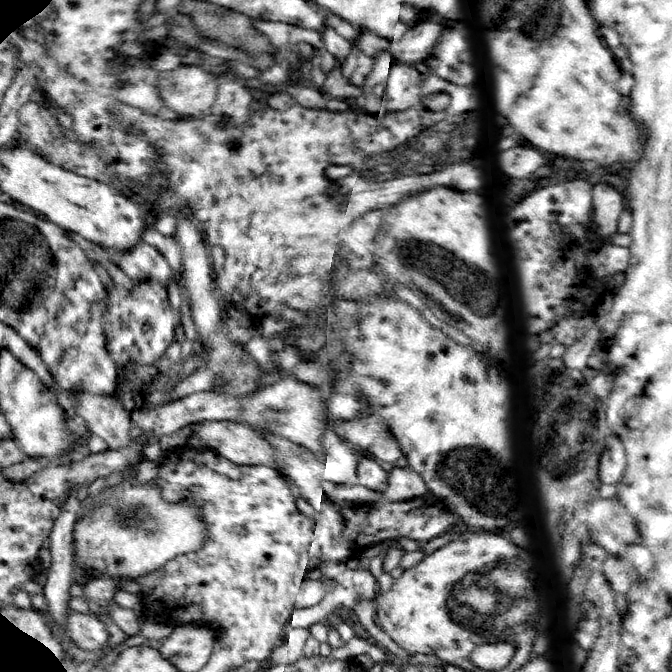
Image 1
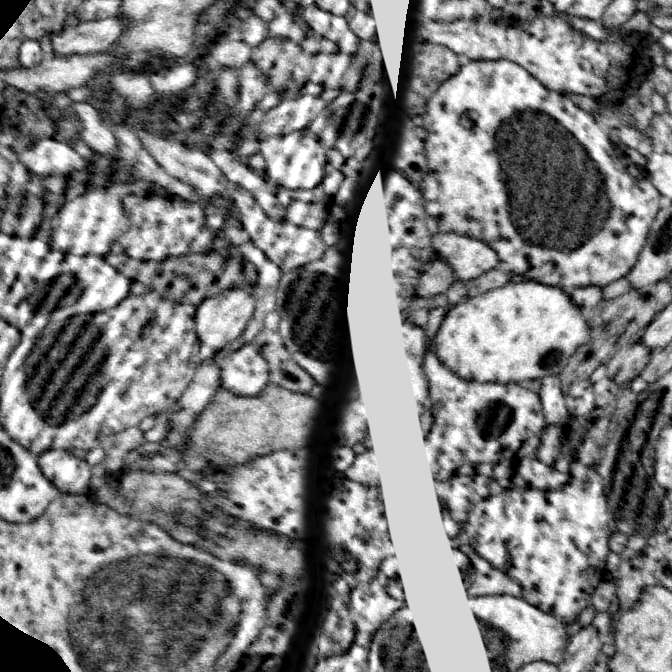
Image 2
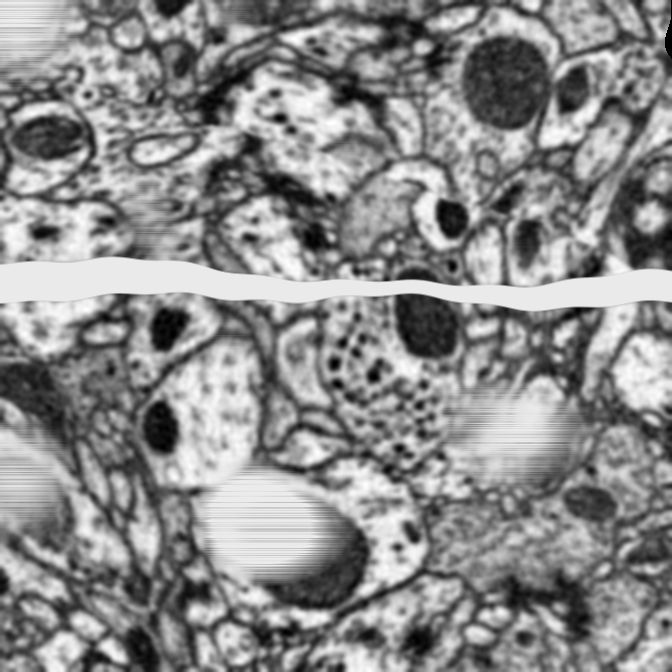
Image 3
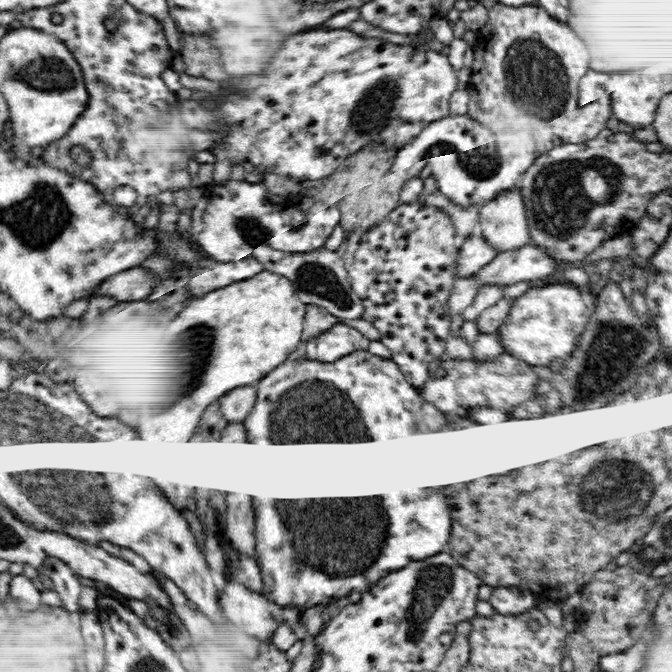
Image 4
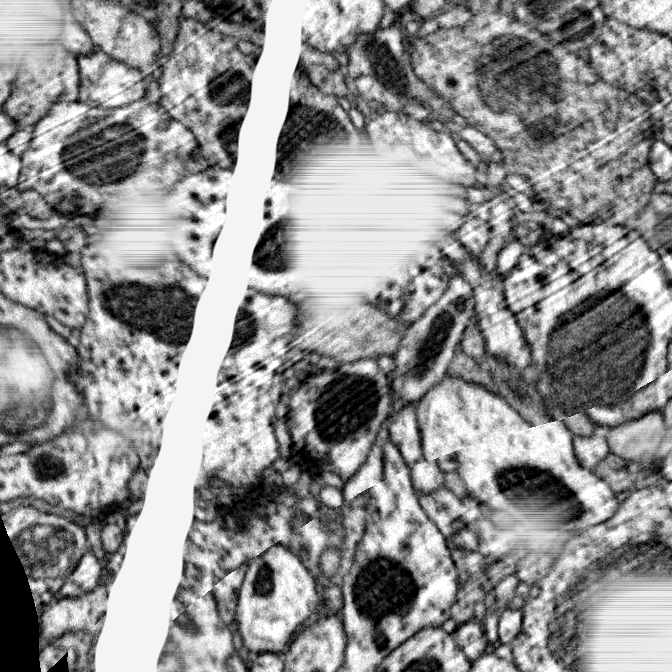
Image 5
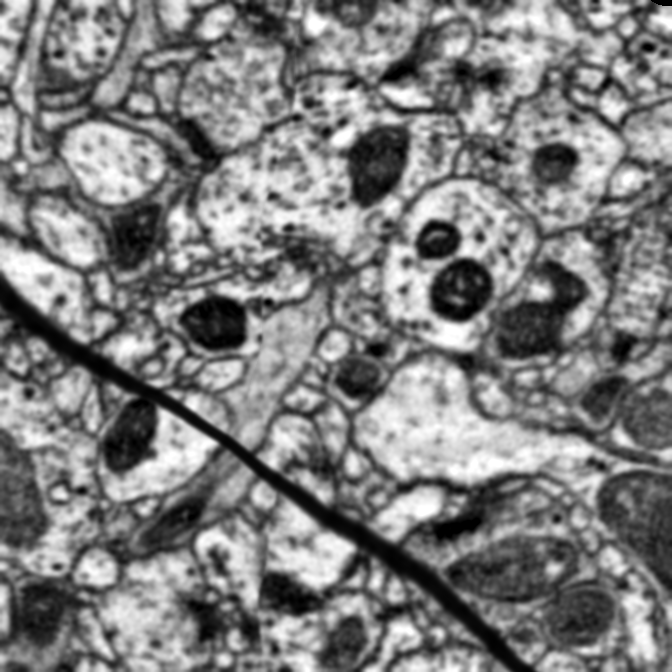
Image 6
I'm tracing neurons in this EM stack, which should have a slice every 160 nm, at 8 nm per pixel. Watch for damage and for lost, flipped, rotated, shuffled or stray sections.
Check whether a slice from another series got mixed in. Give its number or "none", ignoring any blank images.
1

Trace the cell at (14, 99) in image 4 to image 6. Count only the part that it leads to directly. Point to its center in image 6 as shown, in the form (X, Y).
(108, 163)

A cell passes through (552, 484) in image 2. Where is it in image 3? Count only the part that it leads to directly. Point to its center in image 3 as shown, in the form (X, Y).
(103, 332)

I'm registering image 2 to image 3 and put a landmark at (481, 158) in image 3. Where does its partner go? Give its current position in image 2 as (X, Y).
(148, 334)

